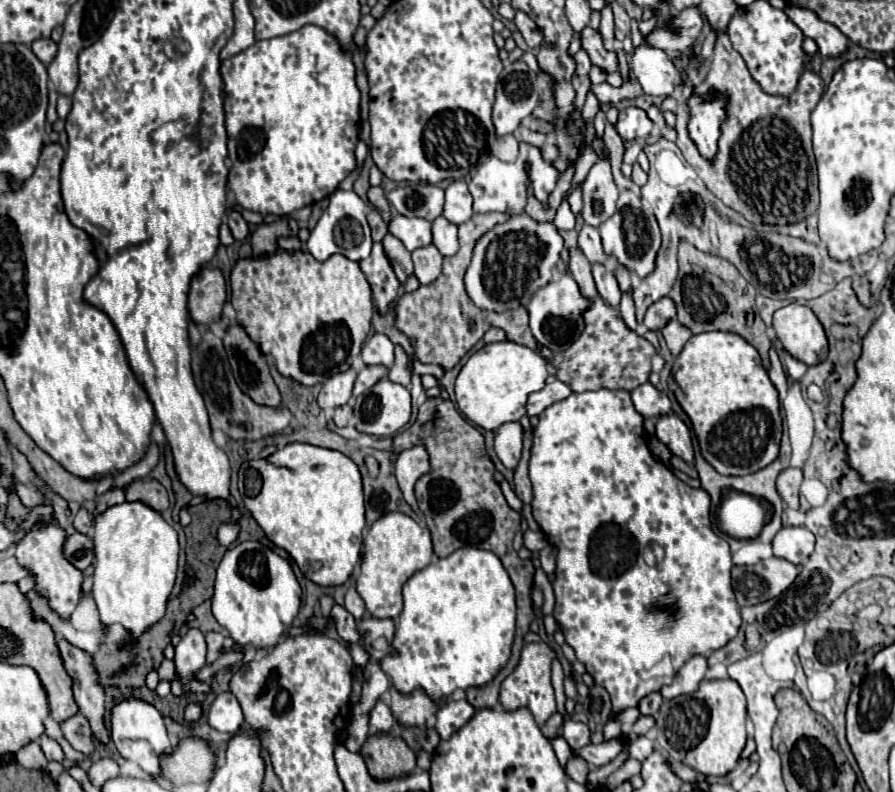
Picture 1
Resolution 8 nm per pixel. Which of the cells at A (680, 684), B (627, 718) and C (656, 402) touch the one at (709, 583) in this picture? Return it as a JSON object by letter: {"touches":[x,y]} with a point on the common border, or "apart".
{"A":{"touches":[689,658]},"B":{"touches":[623,709]},"C":{"touches":[635,407]}}

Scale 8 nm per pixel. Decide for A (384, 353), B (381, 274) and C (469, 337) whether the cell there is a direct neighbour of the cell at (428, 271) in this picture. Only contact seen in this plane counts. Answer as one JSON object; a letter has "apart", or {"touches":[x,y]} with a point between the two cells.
{"A":"apart","B":"apart","C":{"touches":[438,276]}}

